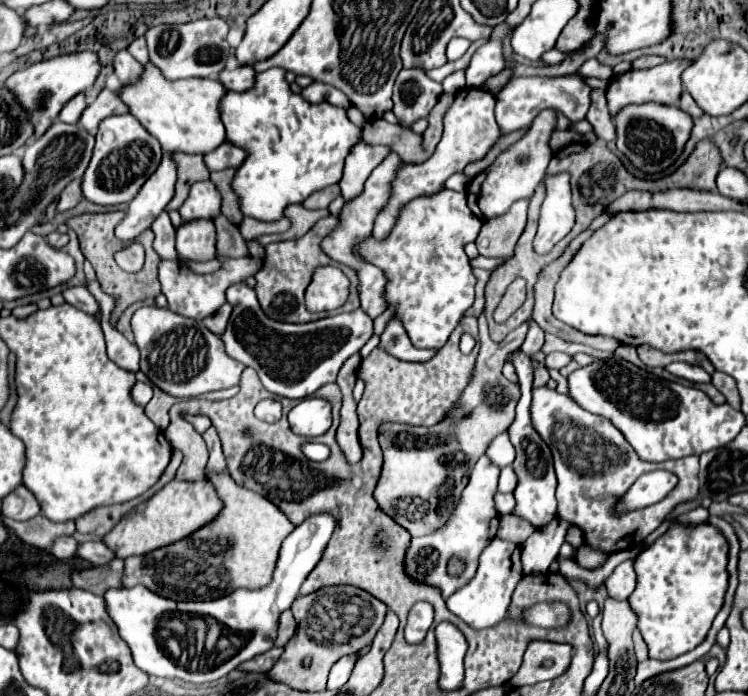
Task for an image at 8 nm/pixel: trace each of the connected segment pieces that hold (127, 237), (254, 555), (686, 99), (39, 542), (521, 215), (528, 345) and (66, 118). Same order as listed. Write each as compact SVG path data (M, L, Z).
M164 154L156 172L144 182L144 186L140 188L136 198L130 202L130 206L126 210L126 218L116 226L116 230L114 230L116 238L130 242L140 232L150 228L154 218L172 200L176 180L178 180L176 162L172 160L172 154Z
M208 472L206 478L224 504L220 514L188 538L156 548L144 556L126 558L122 586L144 584L152 592L172 600L216 600L232 590L260 588L272 580L272 566L276 566L280 542L292 532L294 524L264 496L236 486L226 472Z
M682 90L682 96L680 96L680 100L678 100L678 106L680 106L684 112L688 112L692 118L698 118L698 116L702 114L702 110L698 108L698 104L690 98L690 94L688 94L686 90Z
M42 514L26 520L26 522L14 522L14 520L8 520L8 518L2 518L2 522L16 532L16 536L30 544L30 546L36 546L36 548L42 548L46 550L54 538L58 536L72 536L76 526L72 520L64 522L64 524L56 524L48 518L44 518Z
M518 200L512 204L510 212L506 212L500 218L492 218L484 222L480 236L476 238L476 246L480 256L502 256L510 258L514 252L514 246L526 226L526 210L530 200Z
M528 320L528 334L524 338L522 352L528 354L528 356L532 356L532 354L536 354L542 348L542 344L544 344L544 332L542 332L542 328L534 320Z
M78 94L74 96L60 112L60 122L66 122L66 124L76 124L80 114L84 112L84 106L86 106L86 100L84 100L84 94Z

